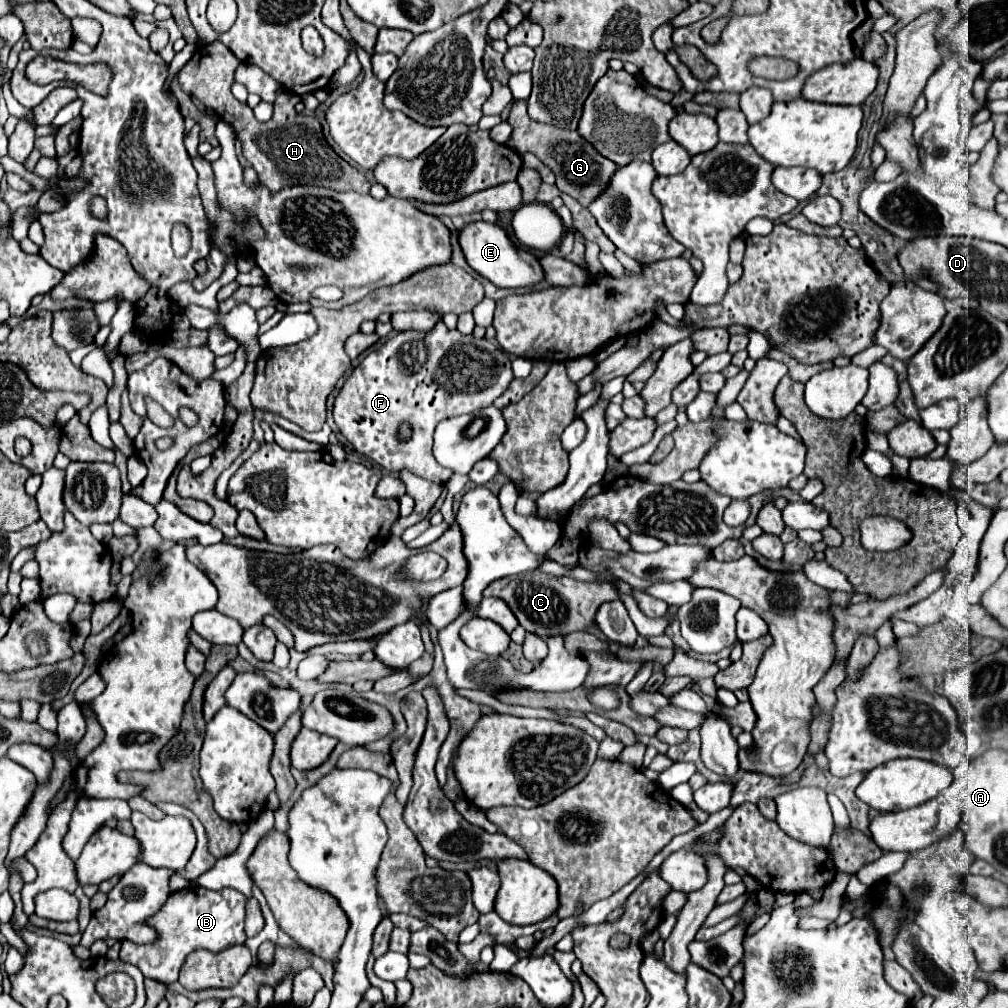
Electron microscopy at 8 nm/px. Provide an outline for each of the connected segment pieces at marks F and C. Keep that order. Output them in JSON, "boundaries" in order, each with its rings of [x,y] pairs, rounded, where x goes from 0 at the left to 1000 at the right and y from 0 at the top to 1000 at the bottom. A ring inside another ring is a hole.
{"boundaries":[[[[434,319],[426,329],[414,329],[414,327],[396,329],[394,333],[386,335],[376,347],[366,349],[358,357],[358,361],[350,367],[350,371],[342,377],[336,391],[332,393],[330,415],[336,429],[344,435],[344,438],[354,448],[366,452],[376,462],[388,468],[396,468],[398,464],[404,464],[418,474],[424,474],[434,480],[441,480],[449,468],[438,462],[428,448],[430,427],[434,419],[439,415],[471,409],[475,405],[489,401],[489,397],[503,387],[507,377],[509,377],[507,357],[499,347],[495,347],[493,341],[483,339],[481,335],[461,333],[455,327],[445,327],[439,319]],[[400,417],[410,421],[410,435],[406,438],[394,437],[394,425]]],[[[537,565],[487,577],[487,581],[479,585],[479,591],[491,591],[501,595],[507,607],[513,611],[515,619],[523,627],[533,629],[539,635],[547,631],[563,631],[566,627],[582,625],[590,619],[590,607],[598,597],[614,595],[614,587],[608,579],[582,579],[566,573],[553,573]]]]}

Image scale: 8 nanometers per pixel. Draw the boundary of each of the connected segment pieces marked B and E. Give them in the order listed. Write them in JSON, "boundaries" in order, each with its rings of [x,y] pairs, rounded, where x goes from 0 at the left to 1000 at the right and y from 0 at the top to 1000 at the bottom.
{"boundaries":[[[[188,879],[178,885],[172,885],[166,891],[166,897],[146,913],[148,919],[154,921],[156,933],[150,937],[132,937],[128,933],[122,933],[118,950],[122,954],[130,954],[136,958],[142,968],[154,970],[162,976],[176,974],[178,960],[184,954],[184,948],[191,942],[209,942],[217,944],[229,938],[231,935],[243,935],[243,897],[245,891],[235,885],[233,881],[221,881],[221,883],[205,883],[199,879]]],[[[479,218],[461,222],[455,228],[455,244],[459,248],[463,262],[475,274],[483,276],[495,286],[521,286],[539,278],[539,268],[535,264],[535,258],[529,252],[523,252],[523,248],[507,244],[507,238],[501,234],[501,228],[495,226],[493,222],[485,222]]]]}

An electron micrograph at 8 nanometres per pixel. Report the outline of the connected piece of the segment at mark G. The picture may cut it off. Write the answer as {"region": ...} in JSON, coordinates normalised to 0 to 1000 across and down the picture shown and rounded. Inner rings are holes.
{"region":[[[521,99],[509,101],[503,121],[509,125],[509,131],[507,131],[507,137],[501,141],[501,145],[505,145],[507,149],[513,149],[515,153],[519,151],[531,153],[553,175],[553,187],[559,192],[564,192],[566,196],[570,196],[576,204],[586,202],[586,198],[590,198],[594,190],[598,190],[598,185],[602,185],[602,181],[606,179],[608,169],[612,169],[612,165],[600,155],[596,155],[578,135],[574,135],[572,129],[553,127],[547,123],[535,123],[527,119],[523,113]]]}

